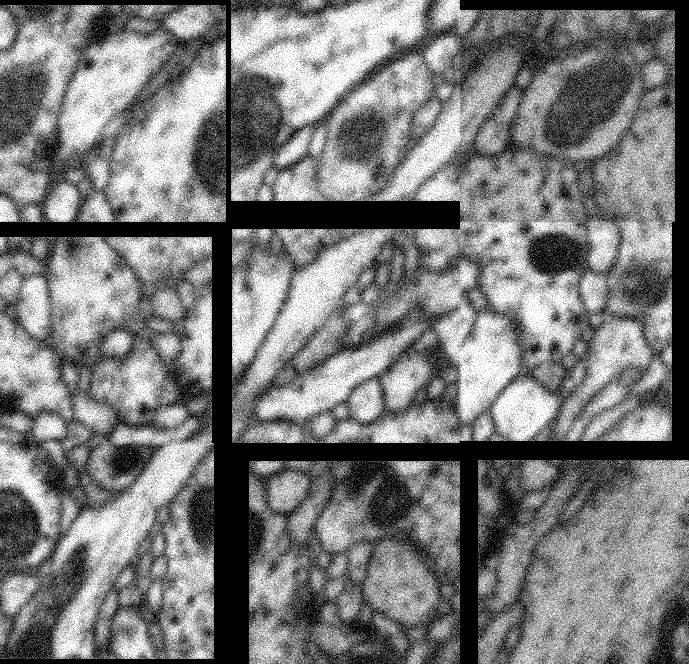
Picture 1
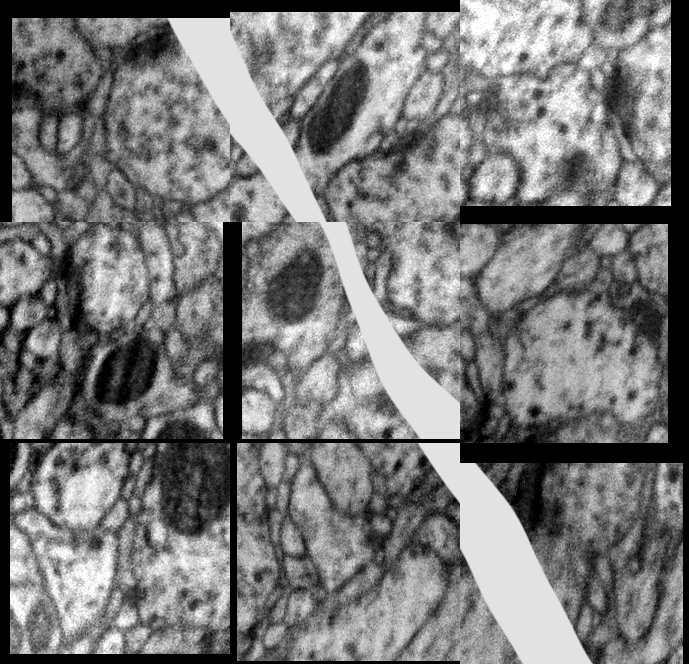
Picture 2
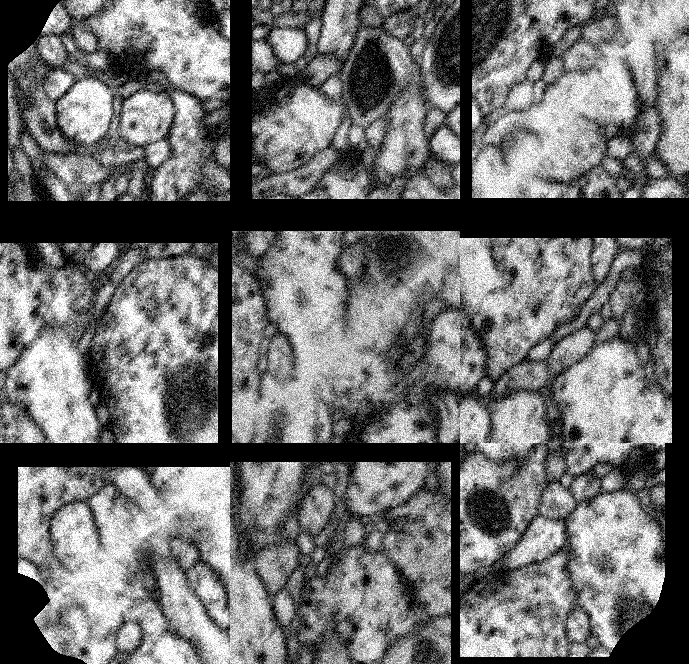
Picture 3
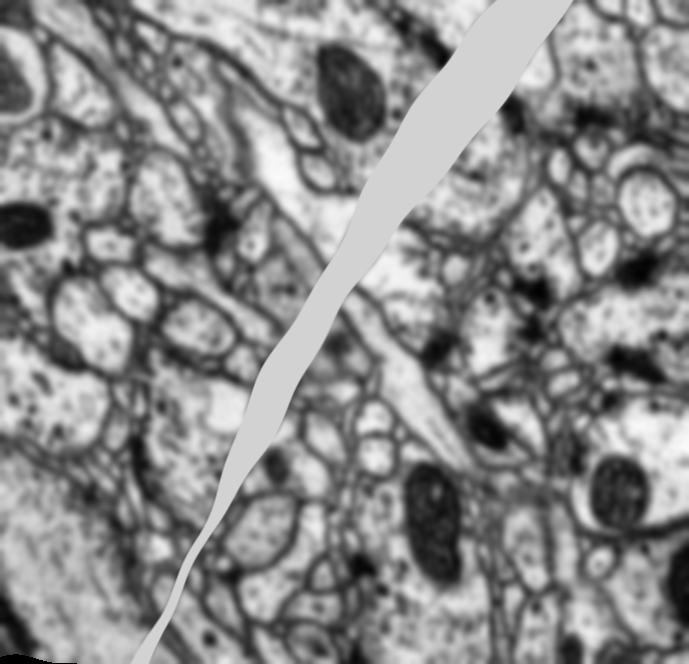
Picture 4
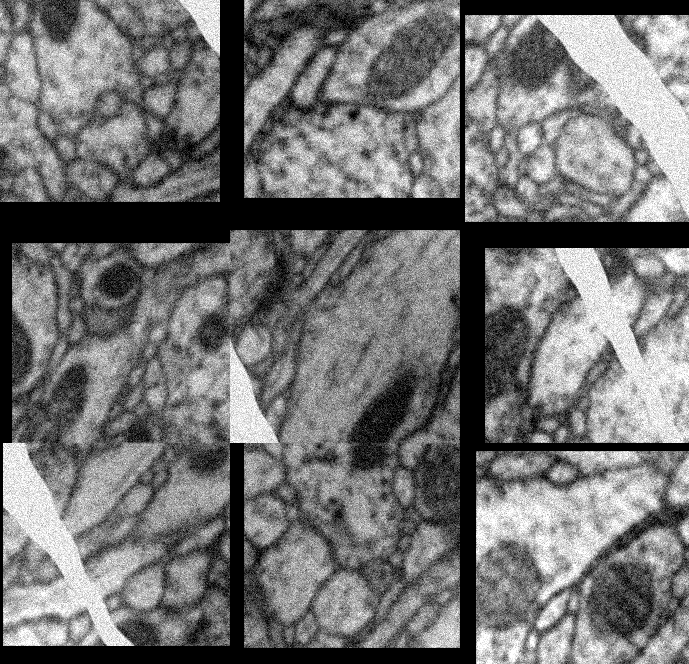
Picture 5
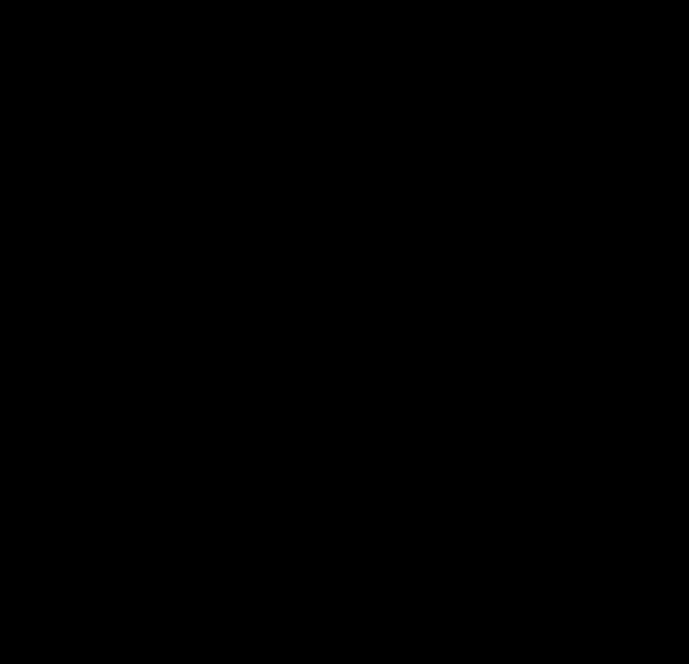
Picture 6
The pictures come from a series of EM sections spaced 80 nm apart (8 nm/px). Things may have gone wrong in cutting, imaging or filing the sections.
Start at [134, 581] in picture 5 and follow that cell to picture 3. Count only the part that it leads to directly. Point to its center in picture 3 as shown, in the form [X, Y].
[459, 291]

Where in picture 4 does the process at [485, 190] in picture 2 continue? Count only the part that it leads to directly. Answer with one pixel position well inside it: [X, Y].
[108, 244]

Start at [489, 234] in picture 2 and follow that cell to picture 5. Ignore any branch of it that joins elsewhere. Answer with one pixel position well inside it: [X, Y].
[263, 521]

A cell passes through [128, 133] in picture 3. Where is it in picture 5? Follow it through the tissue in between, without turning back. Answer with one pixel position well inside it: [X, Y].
[22, 76]

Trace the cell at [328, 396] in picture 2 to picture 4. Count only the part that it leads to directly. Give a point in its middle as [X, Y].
[322, 438]

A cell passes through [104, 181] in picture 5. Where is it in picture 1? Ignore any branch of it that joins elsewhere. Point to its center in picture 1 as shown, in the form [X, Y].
[102, 419]

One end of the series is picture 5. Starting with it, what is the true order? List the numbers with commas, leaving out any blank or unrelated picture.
5, 1, 4, 3, 2

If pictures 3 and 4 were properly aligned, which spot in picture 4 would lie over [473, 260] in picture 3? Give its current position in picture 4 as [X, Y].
[237, 415]

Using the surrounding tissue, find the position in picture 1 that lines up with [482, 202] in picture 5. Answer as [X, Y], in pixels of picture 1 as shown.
[288, 635]

